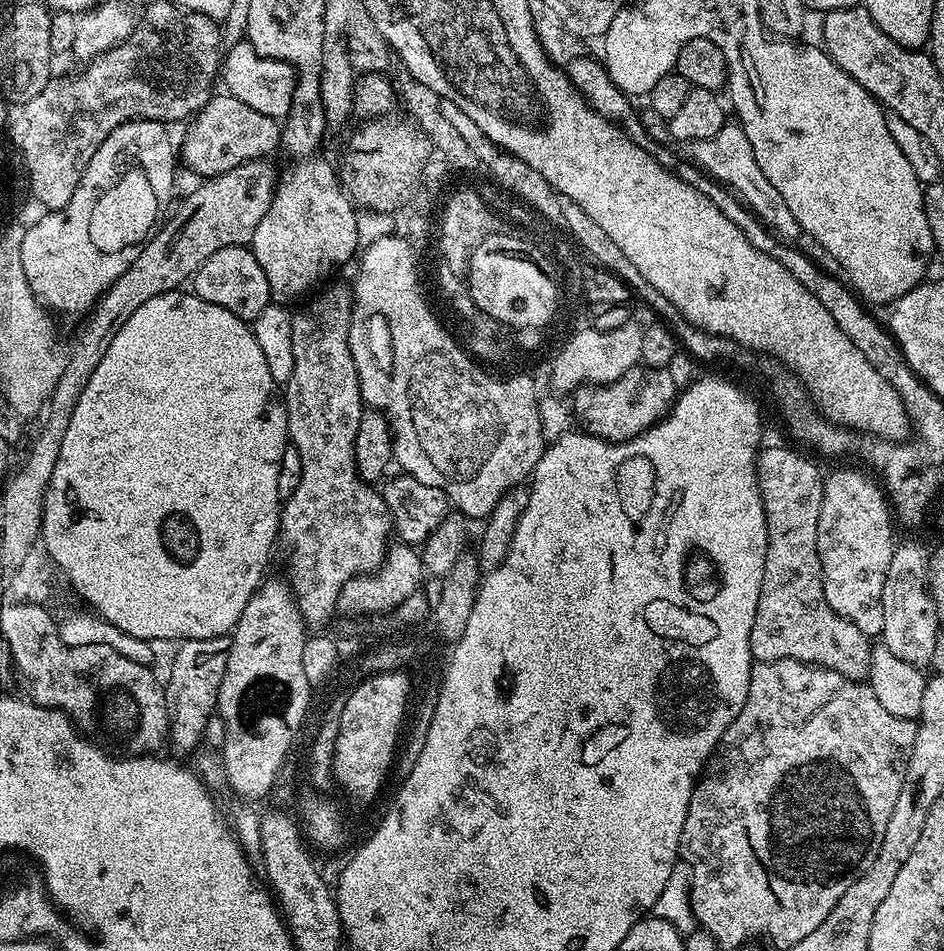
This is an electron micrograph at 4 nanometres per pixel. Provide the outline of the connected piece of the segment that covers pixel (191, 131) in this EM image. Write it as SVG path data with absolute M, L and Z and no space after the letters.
M229 94L213 95L212 100L195 116L187 121L188 129L184 132L184 141L179 141L178 156L192 172L197 172L200 178L226 174L226 170L232 170L234 166L249 164L252 160L271 157L271 152L281 147L281 125L274 117L267 117L257 110L251 109L245 102Z

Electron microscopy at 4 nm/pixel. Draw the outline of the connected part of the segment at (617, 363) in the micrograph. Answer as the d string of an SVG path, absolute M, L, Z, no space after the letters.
M626 324L623 328L606 328L600 332L585 332L572 336L555 359L551 374L553 389L557 393L565 394L564 392L575 391L583 384L595 386L616 381L626 370L637 367L641 361L642 332L640 326Z

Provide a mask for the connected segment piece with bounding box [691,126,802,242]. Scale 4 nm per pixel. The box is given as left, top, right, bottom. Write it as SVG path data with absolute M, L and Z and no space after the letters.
M725 126L722 130L718 130L718 134L695 141L691 148L692 160L712 179L731 189L777 237L792 242L795 241L796 235L801 235L802 229L794 214L790 214L790 206L786 206L782 194L778 194L778 190L770 186L770 178L762 174L762 166L758 166L754 150L750 146L750 138L746 138L743 128Z

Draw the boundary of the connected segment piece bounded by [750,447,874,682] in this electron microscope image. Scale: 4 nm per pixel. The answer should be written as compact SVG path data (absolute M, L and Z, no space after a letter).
M795 447L766 448L759 453L756 462L756 478L760 482L760 497L764 500L768 523L768 553L764 556L764 581L760 587L754 626L750 630L753 661L797 660L837 672L851 680L867 681L872 665L873 641L862 634L854 622L830 610L830 602L826 602L824 593L824 575L818 554L818 520L824 510L825 477L822 472L820 476L817 461L801 454Z

